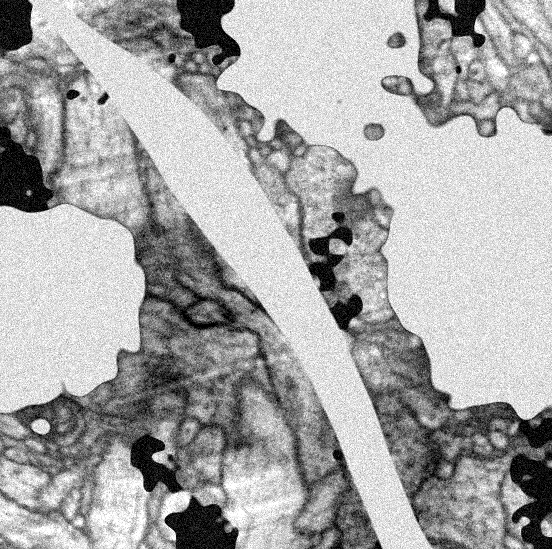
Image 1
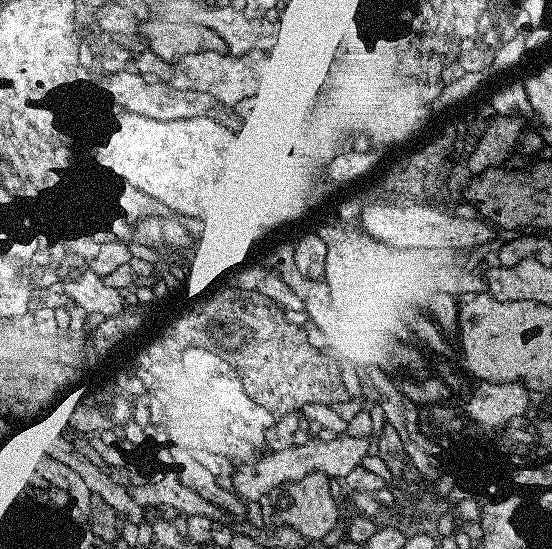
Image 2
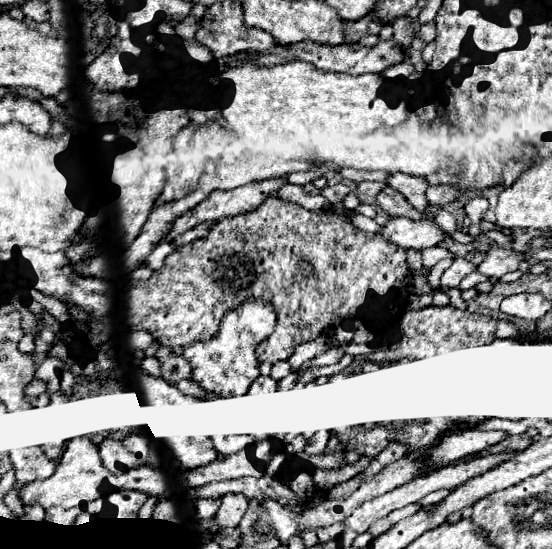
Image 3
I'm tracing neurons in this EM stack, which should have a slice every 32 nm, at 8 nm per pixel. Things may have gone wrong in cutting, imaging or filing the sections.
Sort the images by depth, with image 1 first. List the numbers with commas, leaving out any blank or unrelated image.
1, 2, 3

